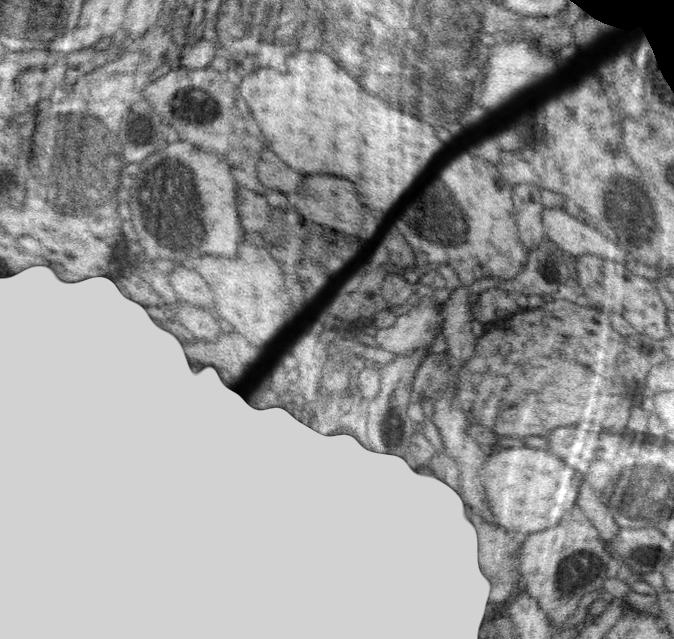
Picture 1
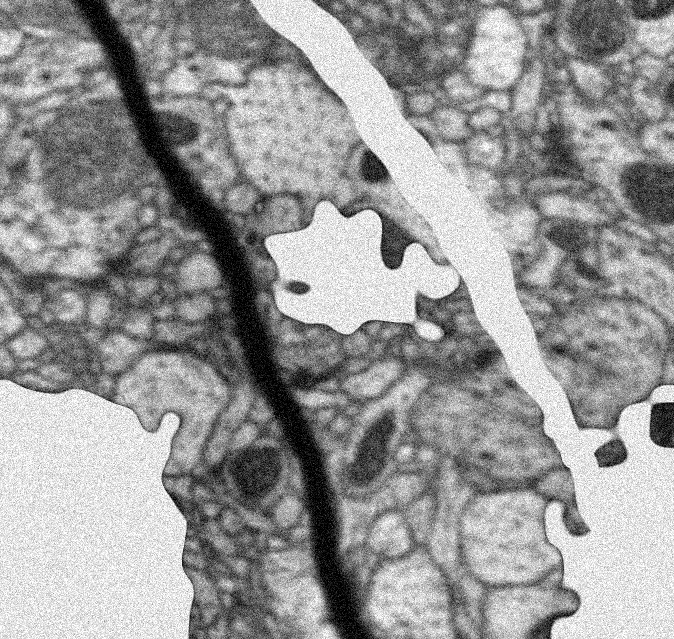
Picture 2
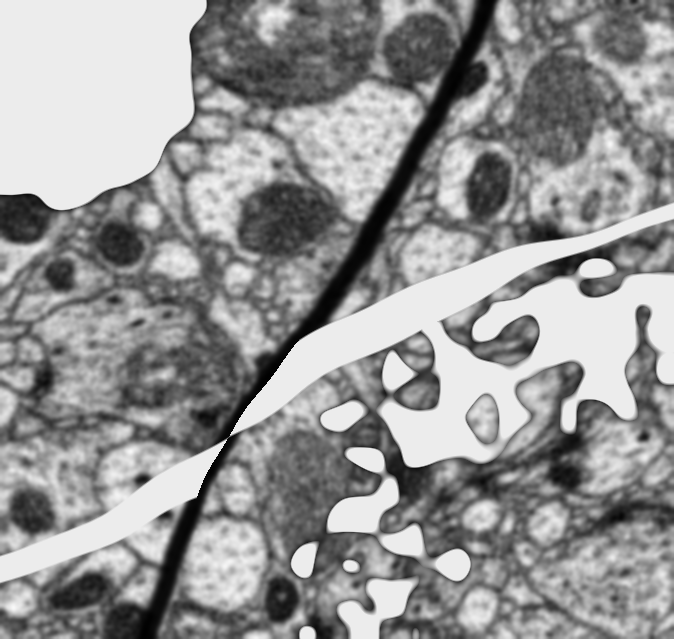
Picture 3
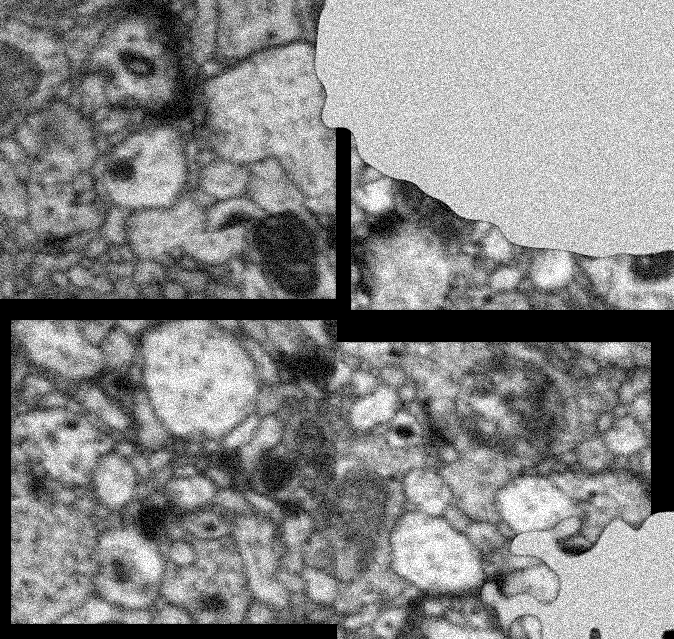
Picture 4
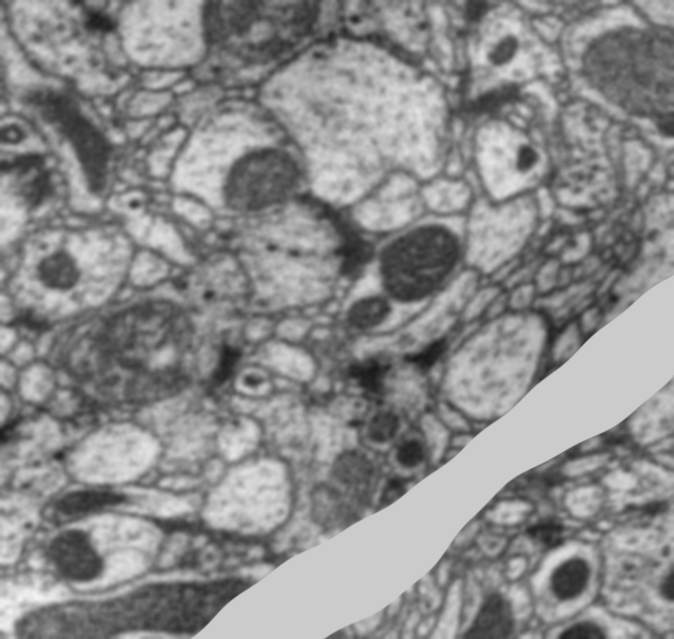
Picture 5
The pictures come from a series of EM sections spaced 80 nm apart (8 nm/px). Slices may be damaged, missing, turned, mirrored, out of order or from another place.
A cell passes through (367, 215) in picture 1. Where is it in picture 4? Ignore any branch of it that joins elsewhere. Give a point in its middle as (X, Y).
(270, 188)

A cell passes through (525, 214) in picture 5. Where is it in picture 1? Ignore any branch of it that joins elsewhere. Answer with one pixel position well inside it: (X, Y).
(251, 297)

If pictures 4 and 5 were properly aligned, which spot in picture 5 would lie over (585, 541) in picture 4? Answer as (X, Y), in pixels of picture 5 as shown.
(64, 488)

